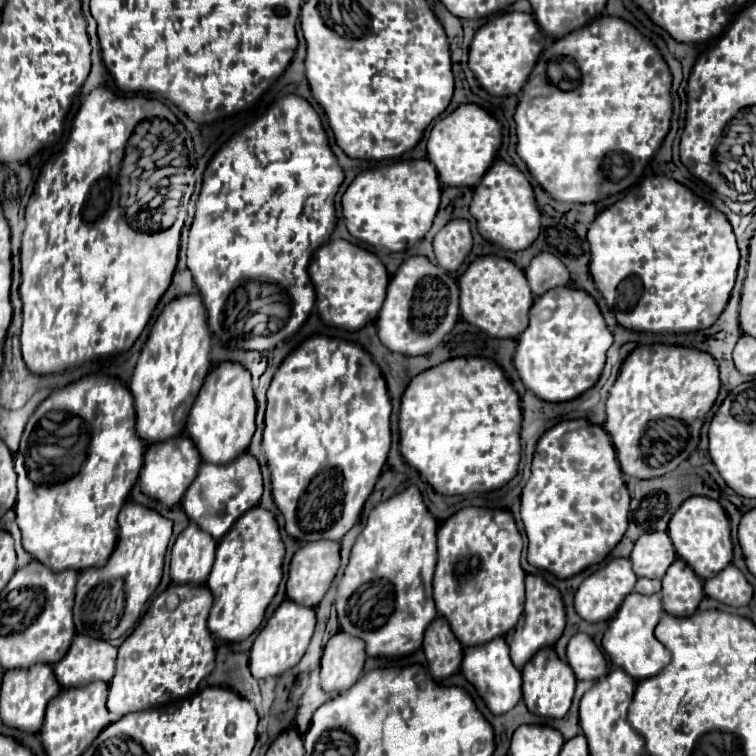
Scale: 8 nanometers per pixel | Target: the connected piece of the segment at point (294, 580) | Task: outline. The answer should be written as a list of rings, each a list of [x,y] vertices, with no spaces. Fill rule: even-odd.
[[[314,541],[304,545],[302,549],[298,549],[290,561],[290,571],[288,571],[288,583],[286,583],[286,593],[288,597],[304,607],[316,607],[324,593],[328,591],[336,571],[340,567],[340,543],[336,541]]]

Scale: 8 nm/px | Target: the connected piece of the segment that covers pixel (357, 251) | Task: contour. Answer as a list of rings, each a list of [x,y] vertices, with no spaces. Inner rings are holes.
[[[332,239],[314,253],[308,273],[316,291],[316,307],[324,321],[348,331],[358,331],[366,323],[376,321],[386,299],[386,285],[390,277],[374,253],[344,239]]]

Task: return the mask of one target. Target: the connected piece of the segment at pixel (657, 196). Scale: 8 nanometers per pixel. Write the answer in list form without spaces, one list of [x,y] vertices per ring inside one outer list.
[[[666,175],[646,177],[630,187],[620,201],[596,215],[588,229],[588,243],[594,283],[618,323],[632,331],[690,333],[710,327],[730,297],[740,261],[740,251],[724,213]]]

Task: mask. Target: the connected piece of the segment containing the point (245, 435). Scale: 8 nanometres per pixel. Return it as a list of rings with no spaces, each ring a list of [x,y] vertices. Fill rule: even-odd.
[[[224,361],[208,373],[206,383],[190,409],[186,431],[194,439],[204,461],[228,463],[248,449],[254,435],[254,417],[256,399],[252,393],[250,371],[240,363]]]

